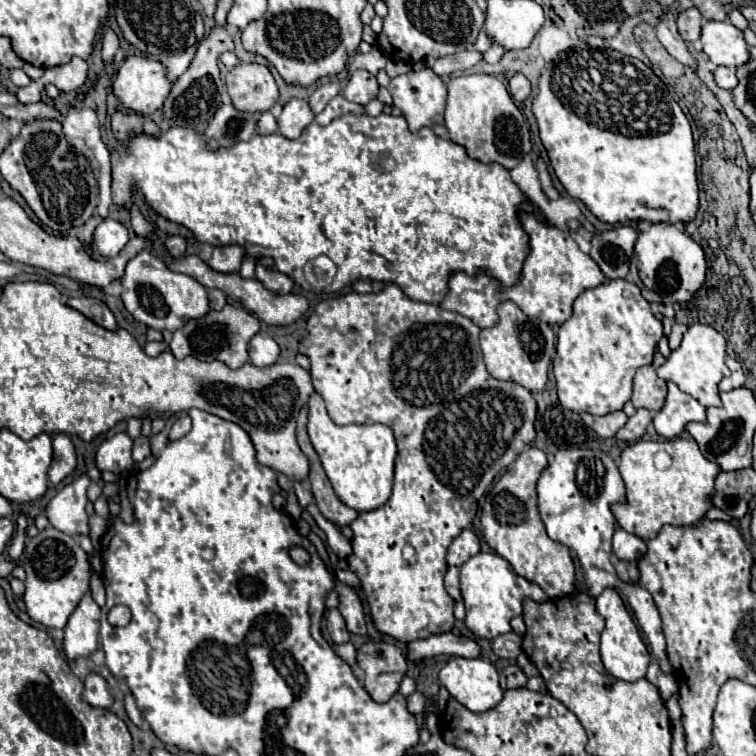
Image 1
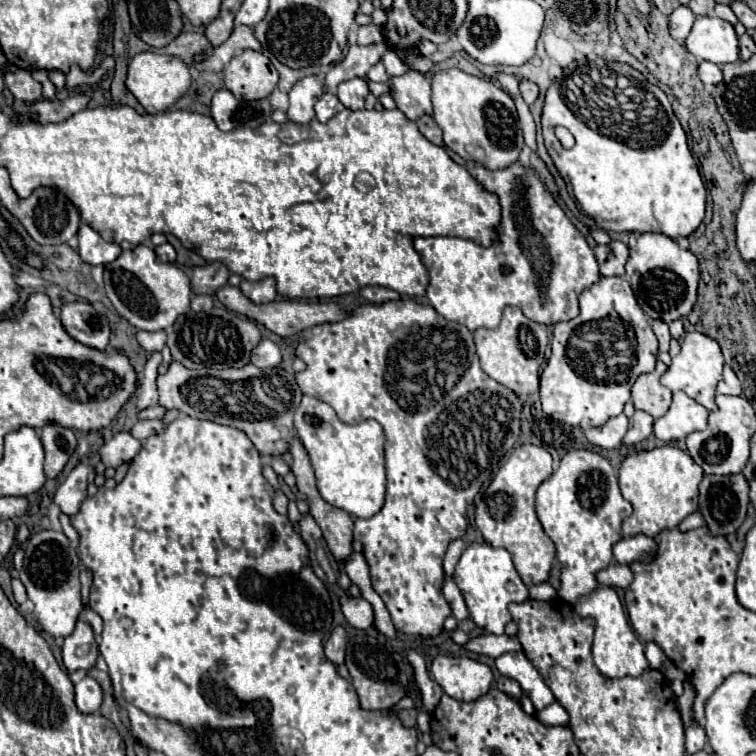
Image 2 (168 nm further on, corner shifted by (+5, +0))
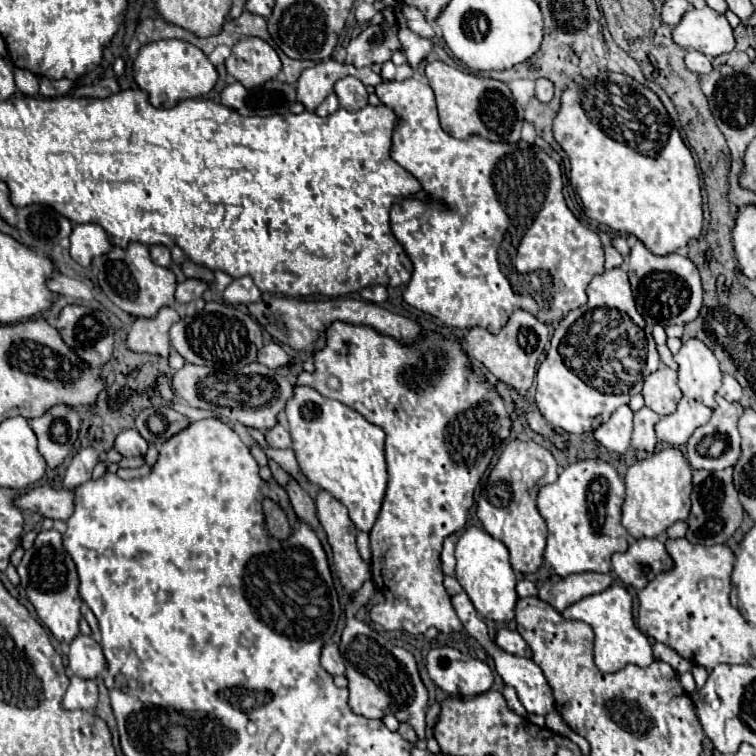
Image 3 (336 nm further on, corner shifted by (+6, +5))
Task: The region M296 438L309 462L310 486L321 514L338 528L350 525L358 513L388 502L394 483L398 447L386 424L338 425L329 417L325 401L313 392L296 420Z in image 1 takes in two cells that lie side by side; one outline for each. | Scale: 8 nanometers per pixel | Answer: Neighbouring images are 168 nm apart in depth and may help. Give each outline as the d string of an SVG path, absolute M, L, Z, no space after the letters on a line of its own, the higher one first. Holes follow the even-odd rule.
M313 392L307 403L308 436L339 500L358 513L376 510L388 502L394 483L398 447L393 430L386 424L338 425L329 417L325 401Z
M304 405L300 411L299 417L296 420L296 438L299 446L309 462L309 476L310 486L314 496L314 502L317 503L321 514L327 518L333 524L336 524L338 528L346 525L350 525L358 516L357 510L350 508L343 504L339 497L335 495L331 482L325 474L323 465L317 455L317 451L314 450L311 441L308 436L307 421L309 418L308 405Z

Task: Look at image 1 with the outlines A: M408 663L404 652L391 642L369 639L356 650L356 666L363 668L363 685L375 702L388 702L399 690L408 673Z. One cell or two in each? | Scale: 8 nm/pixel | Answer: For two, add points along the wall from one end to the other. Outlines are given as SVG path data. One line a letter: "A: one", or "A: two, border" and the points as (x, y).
A: one

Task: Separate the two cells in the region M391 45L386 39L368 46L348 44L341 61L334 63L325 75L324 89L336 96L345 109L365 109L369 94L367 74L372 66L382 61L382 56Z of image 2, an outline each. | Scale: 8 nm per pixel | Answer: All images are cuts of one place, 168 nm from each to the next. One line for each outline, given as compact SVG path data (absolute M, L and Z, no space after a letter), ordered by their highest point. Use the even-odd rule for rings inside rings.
M384 38L380 42L368 46L348 44L341 61L334 63L325 75L325 91L335 93L341 82L354 78L367 79L370 68L381 62L382 56L390 49L391 45Z
M354 78L341 82L335 91L345 109L358 111L365 109L366 97L369 94L367 79Z

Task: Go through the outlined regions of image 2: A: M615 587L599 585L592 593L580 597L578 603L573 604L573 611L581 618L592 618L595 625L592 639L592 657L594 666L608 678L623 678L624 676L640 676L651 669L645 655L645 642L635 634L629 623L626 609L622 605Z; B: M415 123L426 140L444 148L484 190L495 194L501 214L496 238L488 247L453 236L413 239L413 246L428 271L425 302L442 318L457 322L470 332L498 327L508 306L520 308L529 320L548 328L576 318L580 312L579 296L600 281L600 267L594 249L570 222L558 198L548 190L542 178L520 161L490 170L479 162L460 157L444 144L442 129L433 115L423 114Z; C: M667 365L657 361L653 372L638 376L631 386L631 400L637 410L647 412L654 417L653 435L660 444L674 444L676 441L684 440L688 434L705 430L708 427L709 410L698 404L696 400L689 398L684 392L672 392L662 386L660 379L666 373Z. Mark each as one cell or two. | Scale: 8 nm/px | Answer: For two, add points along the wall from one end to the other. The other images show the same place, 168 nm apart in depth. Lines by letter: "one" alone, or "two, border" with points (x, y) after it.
A: one
B: one
C: two, border (673, 393), (670, 405), (665, 413), (655, 419)

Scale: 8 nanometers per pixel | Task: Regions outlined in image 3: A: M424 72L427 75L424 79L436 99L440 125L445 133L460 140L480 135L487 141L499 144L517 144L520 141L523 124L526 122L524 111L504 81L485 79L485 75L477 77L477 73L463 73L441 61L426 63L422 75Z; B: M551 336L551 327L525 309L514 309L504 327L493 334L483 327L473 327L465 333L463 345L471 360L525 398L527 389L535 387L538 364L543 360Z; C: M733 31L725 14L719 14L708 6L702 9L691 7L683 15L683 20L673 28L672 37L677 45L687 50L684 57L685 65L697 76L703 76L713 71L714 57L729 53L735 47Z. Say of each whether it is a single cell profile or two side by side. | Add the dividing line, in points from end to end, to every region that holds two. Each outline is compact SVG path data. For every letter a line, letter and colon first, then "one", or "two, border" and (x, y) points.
A: one
B: one
C: two, border (687, 50), (698, 50), (713, 58)

